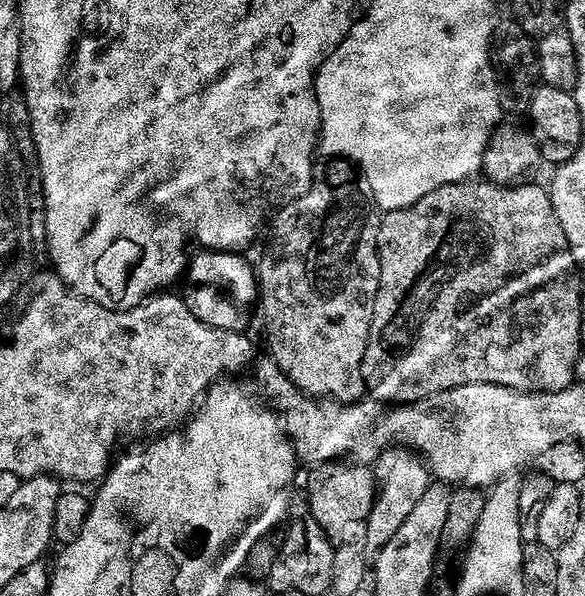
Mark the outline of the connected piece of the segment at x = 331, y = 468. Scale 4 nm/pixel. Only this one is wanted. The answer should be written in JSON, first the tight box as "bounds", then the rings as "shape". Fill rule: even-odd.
{"bounds":[305,459,375,541],"shape":[[[342,459],[326,460],[324,464],[316,464],[307,476],[305,495],[313,510],[313,518],[317,518],[317,526],[325,530],[332,541],[339,540],[342,532],[350,524],[367,519],[369,510],[375,501],[375,474],[363,462],[344,462]]]}

